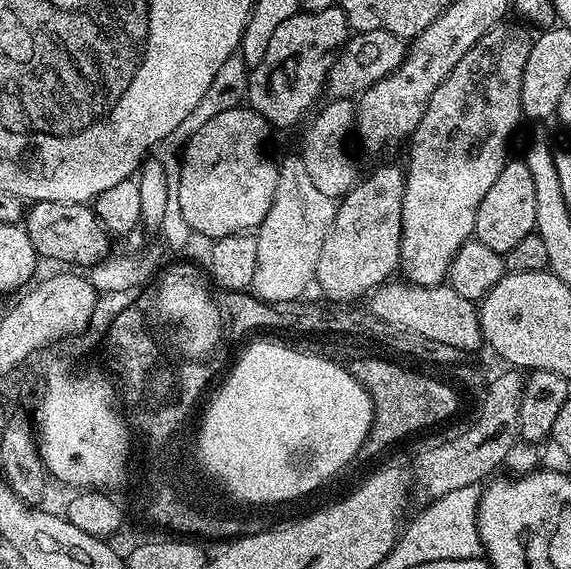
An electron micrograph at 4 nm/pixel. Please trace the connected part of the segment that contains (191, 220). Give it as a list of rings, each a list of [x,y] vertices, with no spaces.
[[[237,107],[215,115],[183,148],[178,174],[180,182],[175,182],[174,188],[181,203],[181,215],[193,234],[201,233],[207,239],[215,239],[259,230],[266,219],[266,211],[270,211],[272,206],[280,174],[277,162],[272,162],[268,154],[268,136],[271,133],[274,133],[273,126],[257,109]]]

